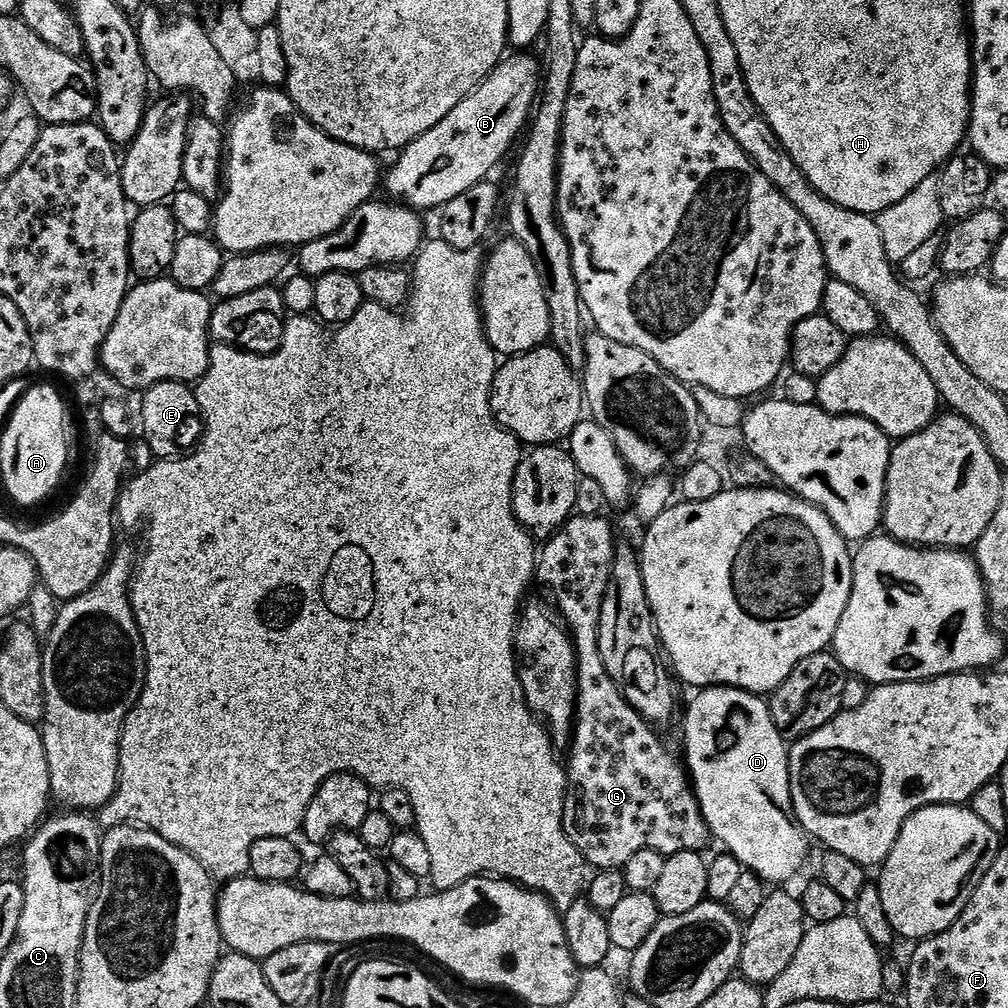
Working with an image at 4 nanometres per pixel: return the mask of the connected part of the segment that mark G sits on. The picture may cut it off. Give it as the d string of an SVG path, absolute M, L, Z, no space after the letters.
M579 514L573 515L568 523L555 533L547 541L548 544L543 545L542 551L538 556L536 566L536 580L539 583L544 583L548 587L550 595L556 599L556 604L560 607L560 612L564 615L563 623L566 625L568 632L571 635L572 642L576 648L577 660L577 700L576 700L576 715L575 724L573 726L572 742L570 751L566 756L566 775L568 777L568 795L564 798L564 829L570 838L570 842L574 842L578 846L578 850L584 855L584 859L589 865L596 870L620 870L623 869L626 862L630 862L630 858L634 858L634 854L638 854L638 850L654 850L661 852L666 858L674 854L682 854L683 852L699 852L705 851L704 847L708 843L713 843L714 837L706 818L700 809L700 803L696 797L695 791L690 783L690 777L681 753L676 752L672 748L668 748L668 744L659 736L657 729L648 721L643 720L639 714L624 700L620 689L617 688L614 678L610 678L610 674L606 670L606 666L602 662L602 654L598 646L598 634L600 633L600 611L602 610L602 598L606 594L607 584L611 580L612 563L615 560L615 550L617 541L612 540L612 528L607 524L607 519L604 516L582 516Z

